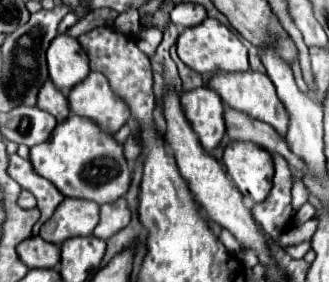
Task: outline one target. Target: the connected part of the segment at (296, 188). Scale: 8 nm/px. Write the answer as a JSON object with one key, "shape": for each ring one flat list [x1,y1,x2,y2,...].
{"shape":[[298,180,294,186,292,186,292,200,298,202,298,208,306,202,308,198,308,188,302,184,302,180]]}

